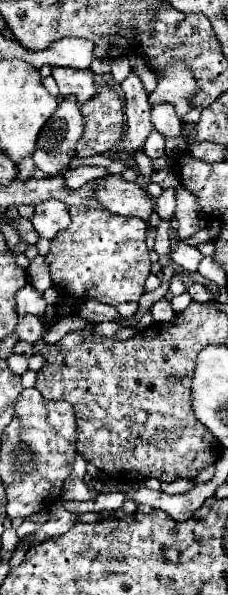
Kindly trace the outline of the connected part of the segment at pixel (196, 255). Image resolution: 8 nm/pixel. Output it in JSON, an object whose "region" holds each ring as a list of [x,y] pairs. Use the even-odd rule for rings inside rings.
{"region":[[[179,243],[175,253],[173,253],[173,261],[187,271],[197,271],[197,269],[191,269],[191,263],[197,265],[201,261],[201,257],[203,255],[195,247],[189,247],[189,245],[183,245],[183,243]]]}

